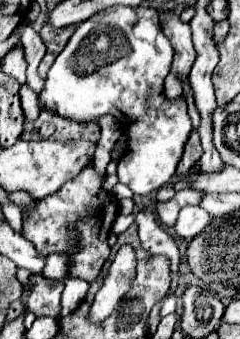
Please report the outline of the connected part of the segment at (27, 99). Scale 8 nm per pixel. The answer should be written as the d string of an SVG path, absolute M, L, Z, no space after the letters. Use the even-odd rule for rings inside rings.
M24 84L20 88L20 98L22 98L22 110L24 110L24 116L26 116L26 122L34 122L38 118L38 114L40 114L38 94Z

